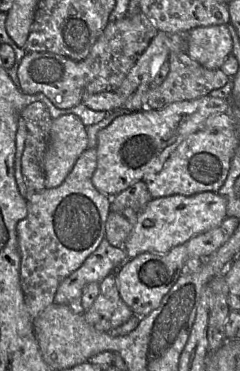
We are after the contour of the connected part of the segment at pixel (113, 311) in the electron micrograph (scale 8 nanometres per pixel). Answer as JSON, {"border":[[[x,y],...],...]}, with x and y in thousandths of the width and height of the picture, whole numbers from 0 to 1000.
{"border":[[[454,739],[413,760],[413,779],[388,822],[346,849],[388,884],[454,895],[529,868],[558,844],[500,798],[483,739]]]}

